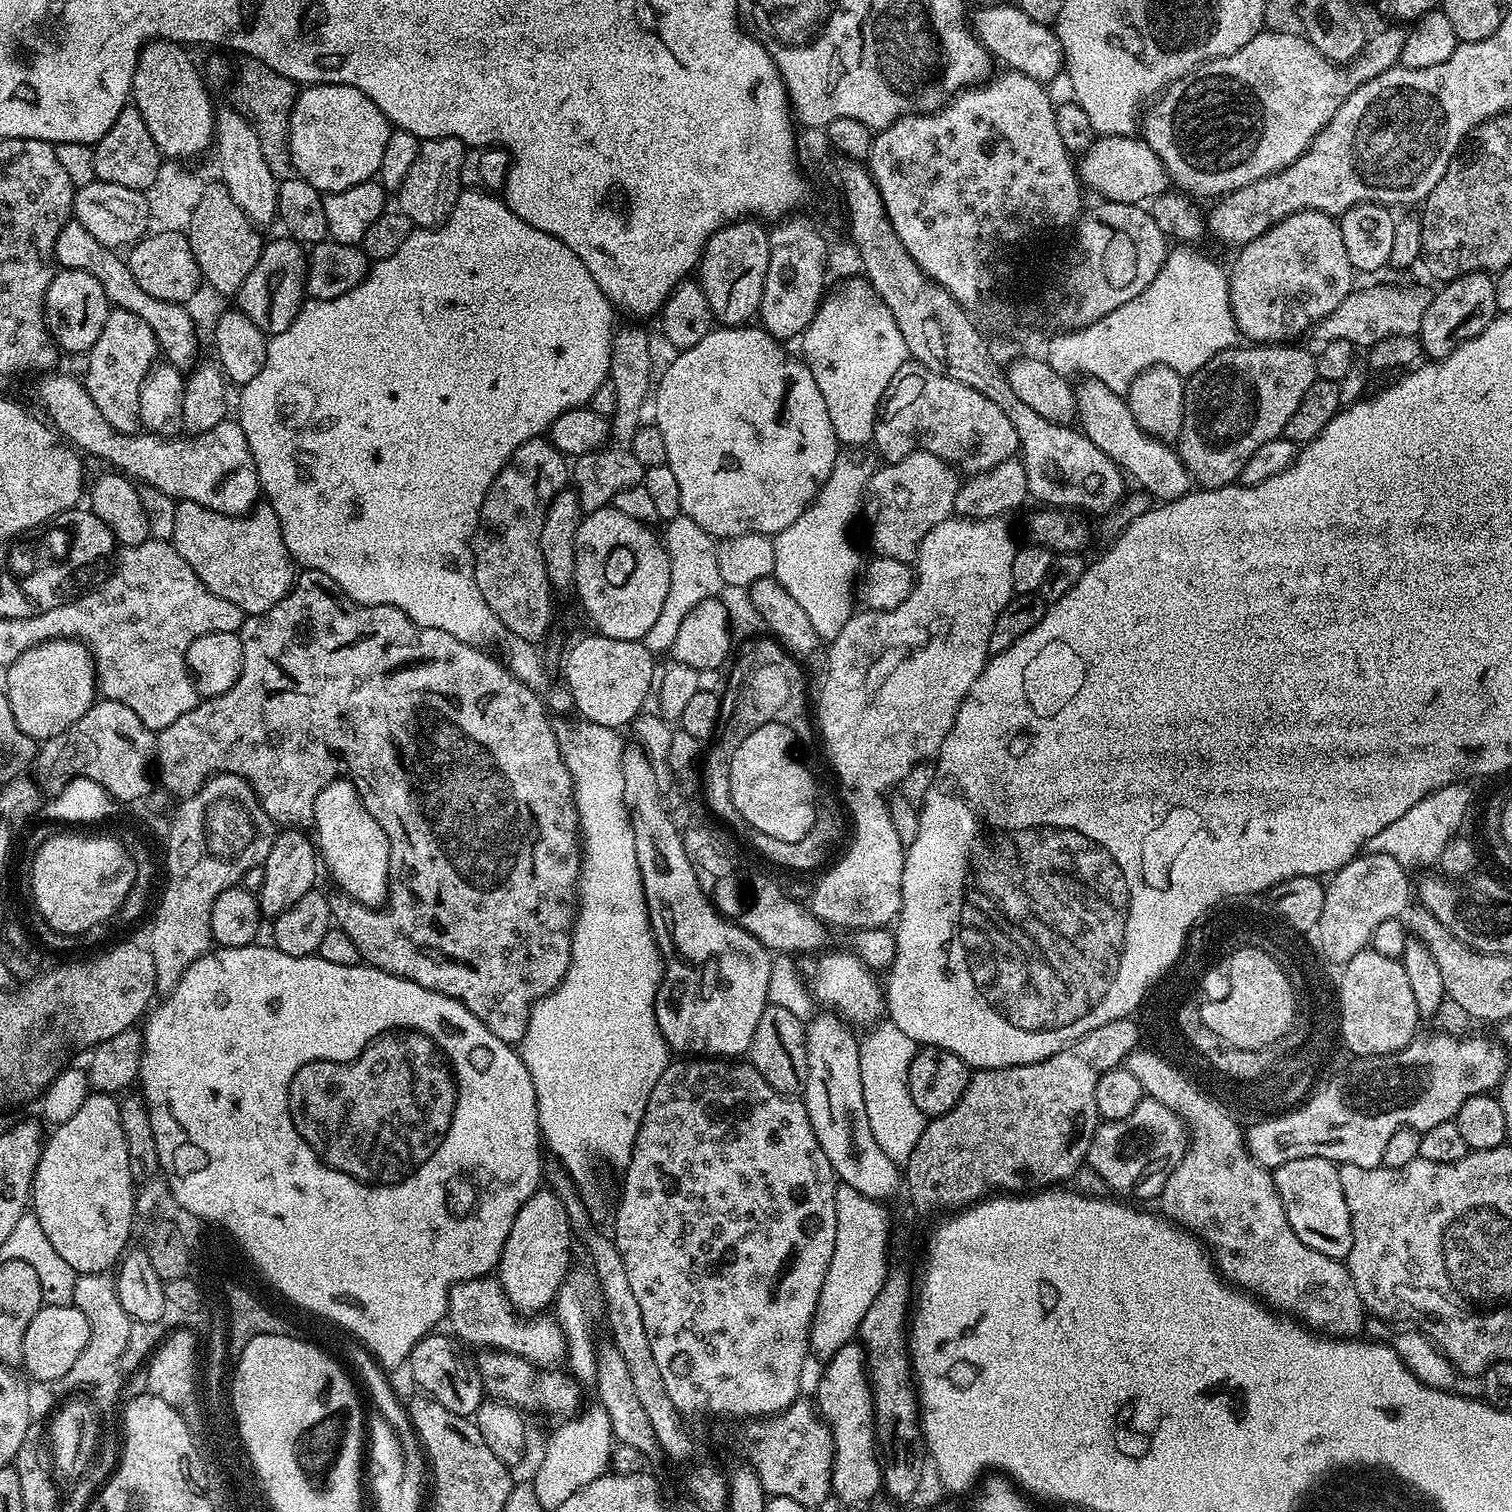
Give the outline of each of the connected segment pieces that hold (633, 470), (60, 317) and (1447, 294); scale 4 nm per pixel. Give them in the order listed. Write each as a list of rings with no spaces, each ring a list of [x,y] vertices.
[[[624,328],[615,333],[612,338],[612,370],[610,373],[610,382],[614,386],[614,390],[618,390],[618,402],[614,414],[610,417],[610,436],[614,441],[624,444],[624,448],[620,444],[616,444],[613,448],[609,446],[601,447],[599,450],[589,451],[588,455],[581,456],[571,465],[570,480],[574,485],[576,497],[580,499],[580,507],[585,513],[593,512],[599,508],[607,508],[611,505],[612,500],[616,495],[623,490],[635,484],[641,483],[644,479],[645,468],[640,465],[638,458],[634,458],[631,445],[634,434],[637,428],[642,423],[640,417],[640,407],[644,404],[644,399],[649,399],[650,389],[654,384],[654,372],[652,376],[652,348],[648,345],[648,336],[640,328]]]
[[[82,270],[57,271],[46,290],[44,319],[57,349],[87,353],[98,342],[108,317],[110,305],[102,282]]]
[[[1461,273],[1455,279],[1447,281],[1441,288],[1443,289],[1440,292],[1437,291],[1433,295],[1431,304],[1427,307],[1426,314],[1423,315],[1423,321],[1420,324],[1420,331],[1418,333],[1421,349],[1427,355],[1429,353],[1431,359],[1440,359],[1448,356],[1458,344],[1477,336],[1498,314],[1495,279],[1489,273]]]

